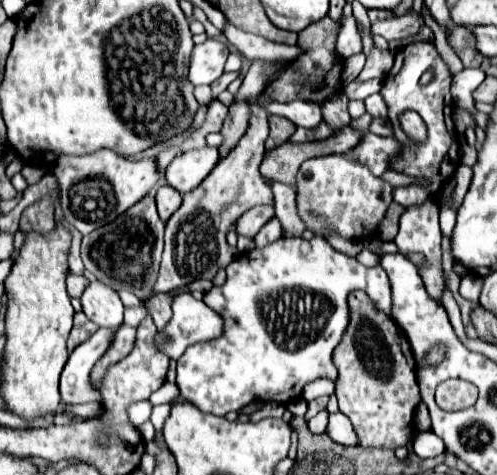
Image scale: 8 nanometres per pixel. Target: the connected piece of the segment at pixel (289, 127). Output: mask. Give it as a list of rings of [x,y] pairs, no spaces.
[[[269,116],[269,138],[265,142],[265,148],[277,148],[289,140],[289,136],[295,132],[295,124],[283,116]]]

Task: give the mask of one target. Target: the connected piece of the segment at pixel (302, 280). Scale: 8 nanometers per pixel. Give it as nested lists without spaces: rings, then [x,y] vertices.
[[[323,236],[313,240],[281,238],[263,250],[251,250],[237,256],[227,266],[227,280],[223,286],[213,286],[203,302],[213,308],[225,320],[223,336],[199,342],[177,360],[177,386],[181,396],[195,404],[199,410],[225,416],[231,410],[241,410],[253,400],[287,404],[301,396],[303,386],[315,378],[337,378],[337,366],[333,364],[333,350],[339,346],[351,320],[347,298],[351,292],[363,290],[379,312],[385,312],[391,320],[391,282],[381,266],[367,268],[355,258],[337,252]]]

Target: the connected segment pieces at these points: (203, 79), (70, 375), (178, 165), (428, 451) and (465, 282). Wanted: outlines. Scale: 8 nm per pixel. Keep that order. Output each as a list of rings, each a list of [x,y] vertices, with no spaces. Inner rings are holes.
[[[209,38],[207,42],[195,46],[193,56],[191,56],[191,66],[189,66],[189,76],[187,78],[195,86],[215,82],[223,74],[223,70],[225,70],[227,56],[229,56],[227,44]]]
[[[99,328],[89,340],[79,344],[69,354],[69,360],[61,372],[61,402],[83,404],[99,400],[99,392],[91,386],[89,376],[95,362],[105,354],[111,336],[111,328]]]
[[[205,146],[201,150],[189,150],[177,156],[165,170],[165,178],[169,186],[179,190],[181,194],[197,188],[209,172],[219,162],[219,150],[215,146]]]
[[[419,432],[413,440],[413,452],[419,458],[435,458],[445,452],[443,440],[439,440],[439,436],[435,436],[433,432]]]
[[[467,274],[463,280],[461,280],[461,286],[459,286],[459,294],[471,302],[479,302],[479,292],[481,292],[481,278],[475,276],[475,274]]]

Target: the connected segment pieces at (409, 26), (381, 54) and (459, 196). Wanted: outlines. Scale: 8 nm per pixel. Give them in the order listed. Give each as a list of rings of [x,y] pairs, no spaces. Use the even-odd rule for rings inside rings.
[[[407,12],[403,16],[393,16],[391,20],[375,22],[371,26],[371,36],[383,36],[387,42],[391,42],[415,36],[419,28],[421,28],[421,16]]]
[[[373,48],[371,56],[367,58],[367,64],[363,68],[363,72],[357,76],[359,82],[371,80],[371,78],[383,78],[387,76],[394,64],[394,54],[389,50],[379,50]]]
[[[459,165],[457,167],[457,170],[455,172],[455,180],[456,180],[456,186],[454,189],[454,206],[455,209],[458,210],[460,205],[463,202],[463,198],[465,194],[467,193],[469,186],[471,184],[473,176],[473,171],[471,167],[465,166],[465,165]]]

